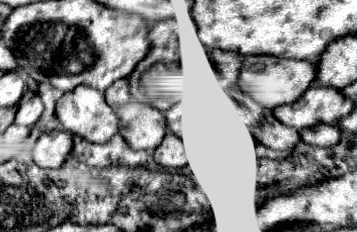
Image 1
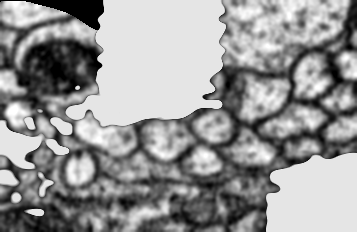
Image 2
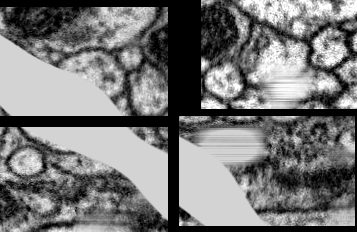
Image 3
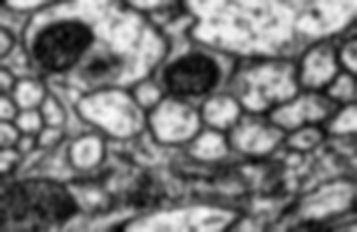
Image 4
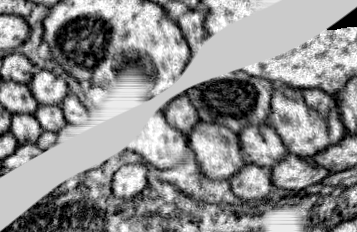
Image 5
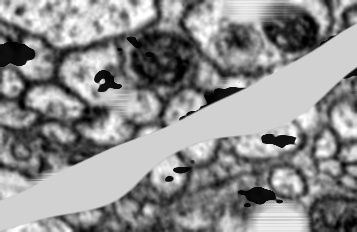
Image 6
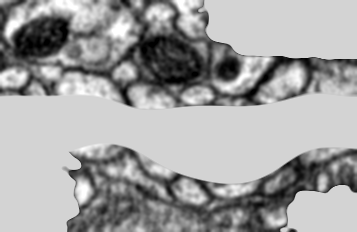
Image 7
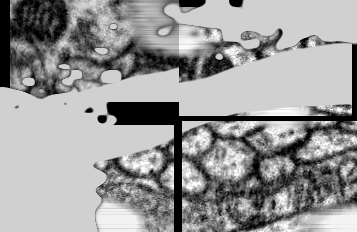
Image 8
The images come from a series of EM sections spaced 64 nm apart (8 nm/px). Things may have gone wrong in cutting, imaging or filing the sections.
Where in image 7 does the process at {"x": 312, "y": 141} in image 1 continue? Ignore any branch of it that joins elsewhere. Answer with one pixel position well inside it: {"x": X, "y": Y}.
{"x": 287, "y": 177}

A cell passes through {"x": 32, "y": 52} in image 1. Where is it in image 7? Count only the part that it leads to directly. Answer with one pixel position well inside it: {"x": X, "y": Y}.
{"x": 59, "y": 26}

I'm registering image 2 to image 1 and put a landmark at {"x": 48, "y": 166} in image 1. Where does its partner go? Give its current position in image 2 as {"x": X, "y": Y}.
{"x": 81, "y": 182}

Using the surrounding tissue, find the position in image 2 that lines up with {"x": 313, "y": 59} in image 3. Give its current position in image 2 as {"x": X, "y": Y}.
{"x": 290, "y": 94}

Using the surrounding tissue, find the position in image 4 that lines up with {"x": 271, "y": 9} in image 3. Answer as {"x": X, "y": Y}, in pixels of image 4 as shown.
{"x": 260, "y": 39}

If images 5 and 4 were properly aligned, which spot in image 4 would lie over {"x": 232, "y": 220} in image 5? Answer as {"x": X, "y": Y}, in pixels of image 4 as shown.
{"x": 181, "y": 182}

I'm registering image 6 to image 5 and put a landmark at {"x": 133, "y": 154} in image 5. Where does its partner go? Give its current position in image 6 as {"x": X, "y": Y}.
{"x": 279, "y": 152}

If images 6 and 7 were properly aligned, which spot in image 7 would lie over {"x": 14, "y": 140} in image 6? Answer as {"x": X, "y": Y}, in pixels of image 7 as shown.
{"x": 329, "y": 171}

